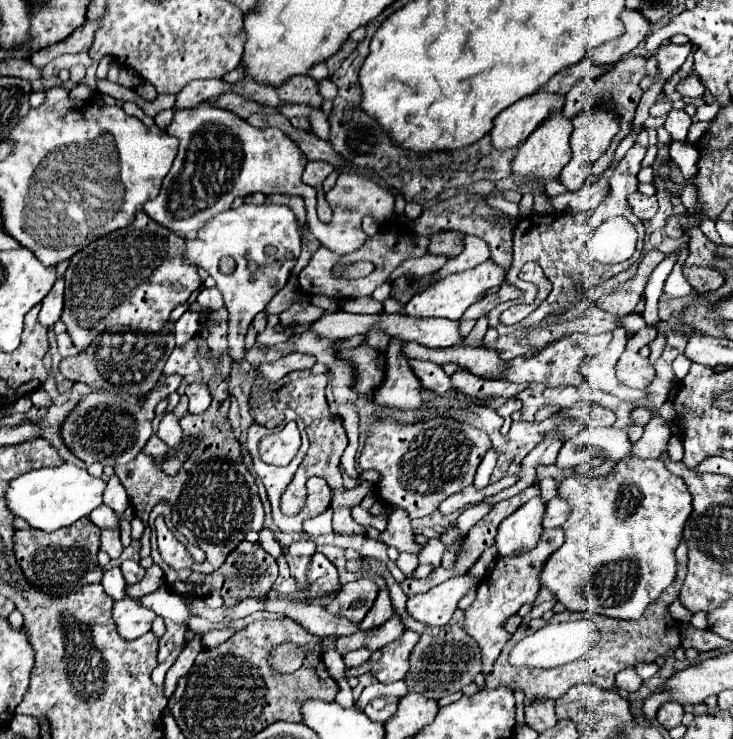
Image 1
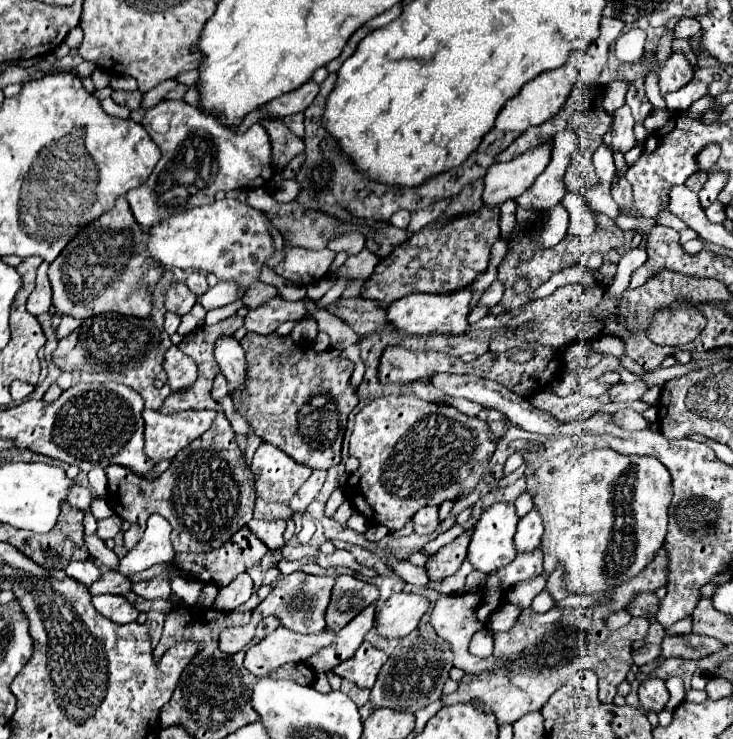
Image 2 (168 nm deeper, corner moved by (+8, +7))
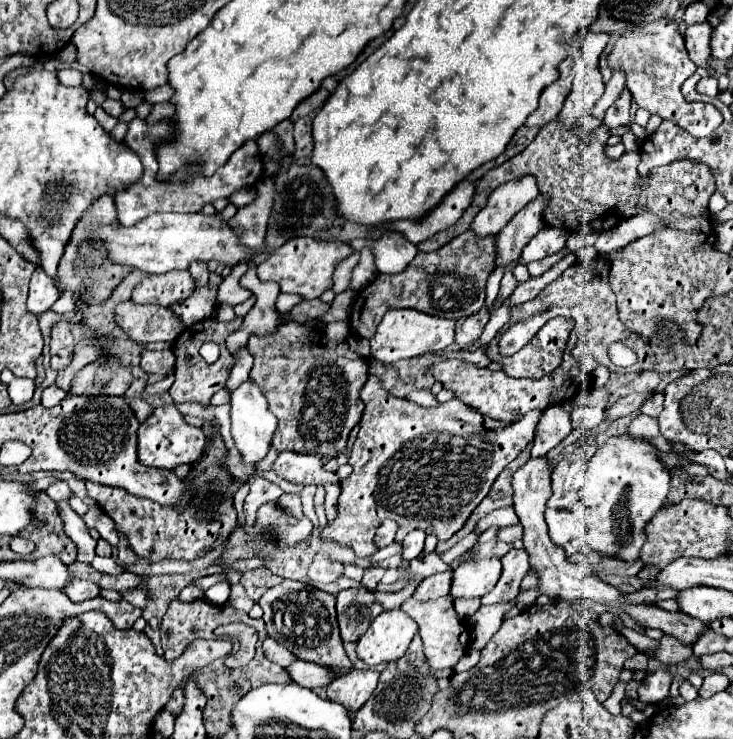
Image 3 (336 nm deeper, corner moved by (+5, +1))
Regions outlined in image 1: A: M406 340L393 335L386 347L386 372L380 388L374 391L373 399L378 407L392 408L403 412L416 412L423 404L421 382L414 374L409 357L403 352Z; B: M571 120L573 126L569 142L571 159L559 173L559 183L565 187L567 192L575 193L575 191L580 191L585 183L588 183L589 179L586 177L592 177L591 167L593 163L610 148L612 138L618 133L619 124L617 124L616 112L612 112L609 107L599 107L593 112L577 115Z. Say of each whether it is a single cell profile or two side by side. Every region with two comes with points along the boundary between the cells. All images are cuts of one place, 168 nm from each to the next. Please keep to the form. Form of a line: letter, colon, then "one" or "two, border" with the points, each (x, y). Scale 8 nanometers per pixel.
A: one
B: one

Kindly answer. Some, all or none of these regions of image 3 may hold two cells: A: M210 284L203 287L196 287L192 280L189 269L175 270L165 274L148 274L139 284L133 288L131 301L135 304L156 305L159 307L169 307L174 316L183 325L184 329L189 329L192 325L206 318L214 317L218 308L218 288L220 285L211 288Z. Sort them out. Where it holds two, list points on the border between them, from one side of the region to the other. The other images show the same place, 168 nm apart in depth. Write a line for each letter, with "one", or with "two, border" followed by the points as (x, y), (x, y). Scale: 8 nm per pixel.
A: two, border (196, 287), (188, 296), (172, 303), (169, 307)

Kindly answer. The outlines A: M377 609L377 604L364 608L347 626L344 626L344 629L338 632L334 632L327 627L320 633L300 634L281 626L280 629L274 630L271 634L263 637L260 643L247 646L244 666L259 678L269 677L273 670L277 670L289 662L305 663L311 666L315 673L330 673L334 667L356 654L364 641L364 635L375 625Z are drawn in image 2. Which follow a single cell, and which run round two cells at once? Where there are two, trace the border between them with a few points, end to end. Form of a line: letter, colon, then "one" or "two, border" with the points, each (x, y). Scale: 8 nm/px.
A: two, border (337, 632), (333, 640), (314, 653), (305, 663)

